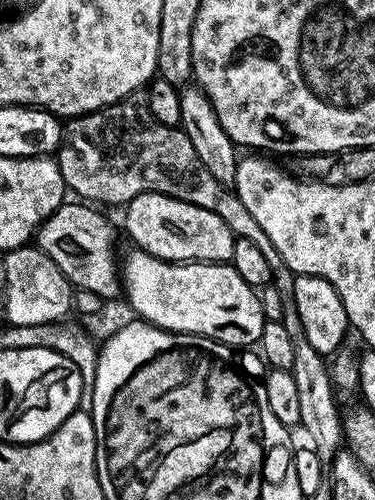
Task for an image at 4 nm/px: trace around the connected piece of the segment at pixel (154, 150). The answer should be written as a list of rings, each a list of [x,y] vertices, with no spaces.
[[[132,95],[92,113],[83,113],[66,122],[63,144],[57,154],[64,186],[76,198],[87,203],[126,207],[142,193],[160,193],[221,215],[236,238],[244,237],[265,254],[273,278],[273,288],[281,295],[282,326],[288,332],[293,347],[293,367],[290,369],[301,394],[299,425],[307,432],[310,448],[324,463],[334,461],[343,440],[343,417],[335,406],[336,390],[331,384],[331,370],[324,354],[313,351],[306,338],[296,303],[295,278],[297,274],[281,259],[281,251],[273,247],[269,235],[261,231],[257,219],[249,215],[245,203],[230,189],[219,185],[212,172],[201,163],[187,134],[174,125],[161,123],[149,111],[146,96]]]

